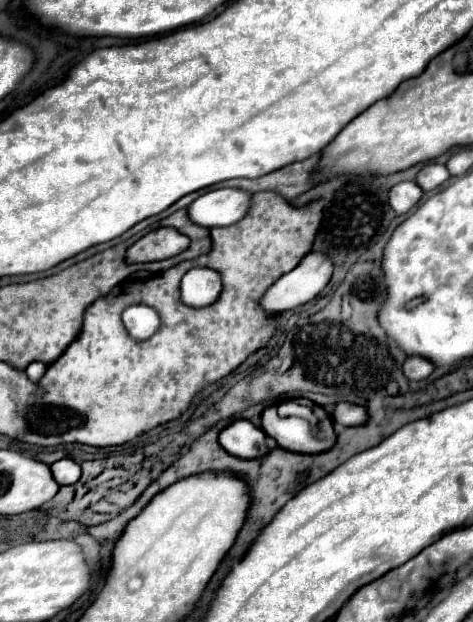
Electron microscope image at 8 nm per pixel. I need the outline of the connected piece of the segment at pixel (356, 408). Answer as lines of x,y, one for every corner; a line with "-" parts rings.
335,403
331,417
335,419
337,425
355,427
355,425
363,425
367,421
367,409
361,405
353,405
353,403

